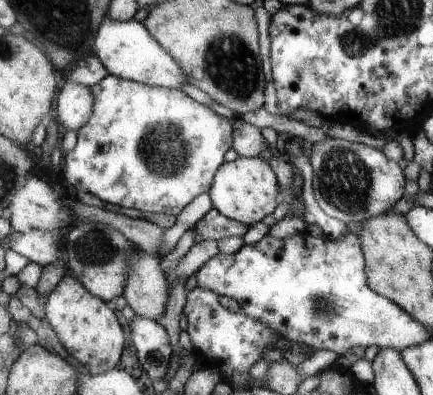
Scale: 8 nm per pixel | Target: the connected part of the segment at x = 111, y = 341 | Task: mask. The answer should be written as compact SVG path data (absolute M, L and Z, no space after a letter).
M70 273L61 278L47 297L46 318L67 352L93 375L113 370L125 348L125 334L115 312L105 304L104 299L97 298L79 278Z

